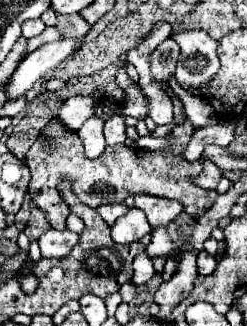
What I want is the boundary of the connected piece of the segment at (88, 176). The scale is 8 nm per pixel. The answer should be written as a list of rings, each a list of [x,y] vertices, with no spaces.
[[[190,122],[176,124],[172,130],[172,142],[174,142],[172,150],[176,152],[172,150],[150,152],[150,150],[126,148],[124,144],[116,144],[116,146],[106,146],[102,156],[98,156],[96,160],[88,160],[84,156],[82,140],[78,138],[76,132],[68,132],[54,124],[48,124],[44,132],[50,136],[48,142],[54,146],[54,152],[52,154],[46,152],[42,146],[42,140],[36,140],[34,146],[28,150],[26,164],[32,174],[28,188],[30,188],[34,204],[42,210],[50,226],[56,230],[66,228],[66,216],[70,214],[66,202],[56,190],[56,186],[62,180],[72,180],[76,196],[90,208],[98,208],[110,202],[124,202],[128,196],[136,196],[136,194],[148,194],[148,196],[160,196],[160,198],[176,198],[184,204],[184,210],[188,214],[194,214],[200,208],[210,208],[218,196],[216,190],[204,190],[192,182],[192,178],[196,178],[198,174],[198,162],[194,164],[186,162],[182,156],[182,150],[194,132],[194,126]]]

